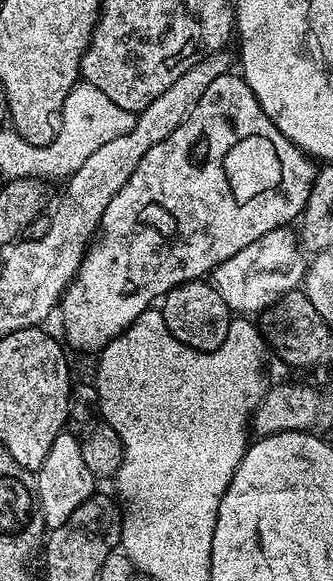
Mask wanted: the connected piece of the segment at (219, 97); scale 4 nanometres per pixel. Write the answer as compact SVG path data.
M231 72L221 74L219 78L212 80L212 84L208 84L208 92L204 92L204 96L200 96L196 108L192 108L192 112L178 125L176 132L172 132L172 136L160 140L160 144L156 144L152 148L148 148L148 152L144 152L144 160L140 160L140 164L136 164L136 172L132 172L132 176L128 176L128 184L124 184L124 188L120 188L120 192L116 192L116 196L112 196L112 204L108 204L108 208L104 208L102 223L98 226L97 235L91 241L86 255L82 257L78 274L62 293L60 314L62 310L62 330L66 333L65 345L67 347L75 346L78 350L101 352L116 336L125 332L142 313L151 309L152 304L165 298L172 288L185 282L197 282L213 275L216 267L224 264L224 260L228 260L228 256L236 256L236 252L248 248L248 244L252 244L252 240L260 240L260 236L264 236L264 232L272 232L281 226L290 226L293 218L295 221L306 209L306 201L314 187L315 177L315 159L311 158L309 154L305 154L296 144L292 144L292 140L284 137L280 128L276 128L276 124L272 124L272 120L264 112L264 108L260 108L252 88L248 88L244 79L237 73Z

